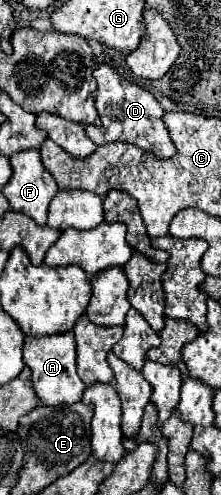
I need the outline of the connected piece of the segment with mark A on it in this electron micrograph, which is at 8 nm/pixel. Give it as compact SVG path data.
M74 333L50 335L50 337L26 337L24 343L24 363L32 371L32 387L40 405L54 407L54 405L70 405L82 399L86 385L76 375L76 341Z

